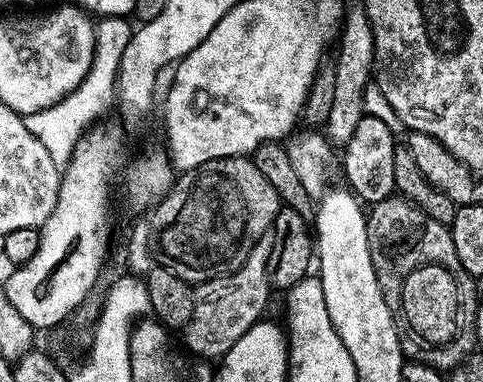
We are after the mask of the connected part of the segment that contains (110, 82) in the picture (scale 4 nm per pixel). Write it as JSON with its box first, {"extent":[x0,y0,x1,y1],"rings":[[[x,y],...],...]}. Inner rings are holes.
{"extent":[25,16,135,166],"rings":[[[107,16],[98,19],[95,24],[93,61],[91,62],[91,70],[87,74],[87,78],[83,78],[83,82],[79,82],[79,86],[75,86],[75,90],[71,90],[71,94],[64,96],[58,104],[52,104],[25,117],[27,130],[31,130],[31,134],[35,134],[35,138],[39,138],[39,142],[43,142],[43,146],[47,146],[47,154],[51,154],[51,158],[59,166],[68,164],[69,159],[73,156],[73,149],[76,148],[78,140],[82,139],[92,129],[89,127],[104,114],[109,103],[111,105],[114,103],[119,62],[123,58],[123,50],[127,50],[127,42],[131,42],[135,31],[134,25],[129,25],[129,22],[124,16]]]}

